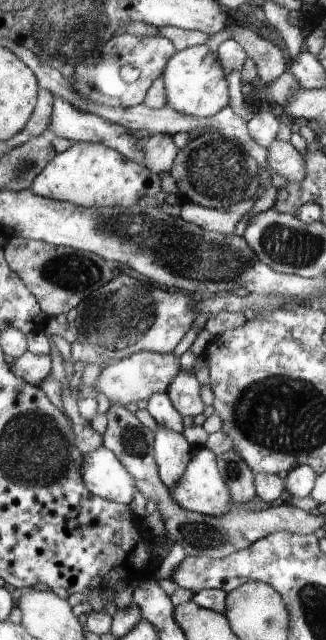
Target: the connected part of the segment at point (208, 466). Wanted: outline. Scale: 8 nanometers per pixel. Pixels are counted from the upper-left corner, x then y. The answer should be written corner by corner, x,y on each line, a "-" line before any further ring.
210,449
195,450
190,462
185,467
186,470
182,478
175,482
175,487
170,491
170,497
187,511
216,518
226,517
227,515
232,516
250,509
266,510
271,505
264,502
258,495
248,502
233,501
232,493
219,473
217,456
214,456
214,452
210,452

